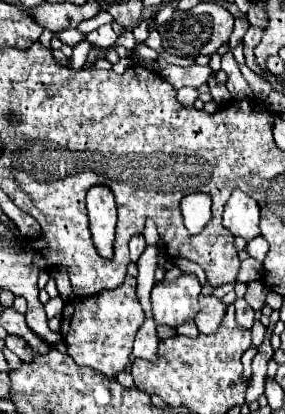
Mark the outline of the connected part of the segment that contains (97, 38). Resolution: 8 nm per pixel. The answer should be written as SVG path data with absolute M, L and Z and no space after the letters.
M103 25L103 27L87 33L85 37L87 37L89 43L99 45L99 47L103 47L103 49L109 49L109 47L115 43L115 39L117 39L117 35L115 35L115 31L113 31L111 25Z

